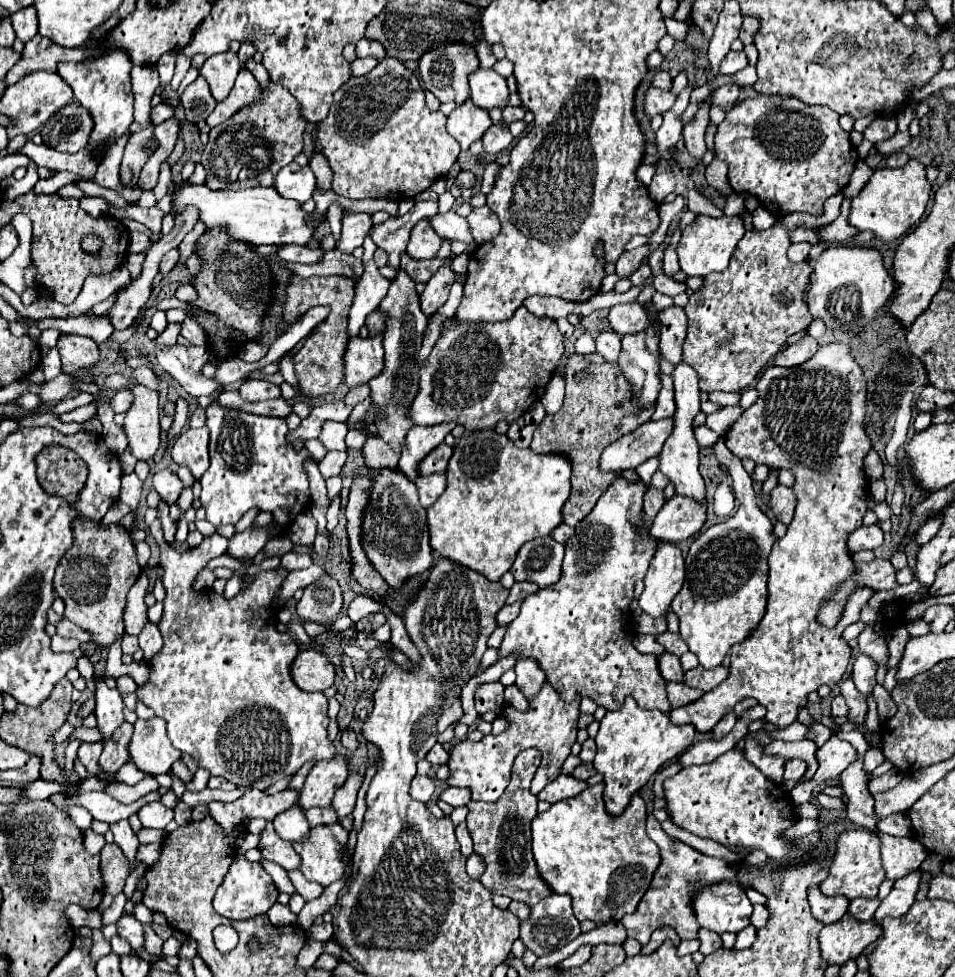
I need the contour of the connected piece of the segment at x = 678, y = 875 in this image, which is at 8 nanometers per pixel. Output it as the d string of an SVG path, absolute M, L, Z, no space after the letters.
M653 816L647 818L647 834L649 834L649 838L655 840L655 844L661 850L661 864L655 870L651 886L645 892L643 900L639 902L637 912L629 914L621 920L623 926L627 928L627 936L639 940L641 944L647 944L651 938L651 932L655 928L673 926L677 930L677 934L681 936L681 940L693 940L693 938L697 938L699 924L697 924L693 908L691 908L691 896L697 890L701 890L703 886L711 886L711 884L723 882L723 880L735 880L737 874L725 860L705 856L705 854L693 850L691 846L667 836L661 830L661 824Z

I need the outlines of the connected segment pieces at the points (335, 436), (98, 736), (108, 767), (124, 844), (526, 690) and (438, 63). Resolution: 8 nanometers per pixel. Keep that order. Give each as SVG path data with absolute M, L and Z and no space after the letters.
M325 422L319 440L327 450L347 450L345 446L345 434L347 434L347 424L341 422Z
M79 726L79 728L75 728L75 732L71 734L69 742L71 742L73 738L79 738L81 742L101 742L101 740L103 740L103 734L101 734L101 730L99 730L97 726L95 726L95 728Z
M123 722L113 734L109 740L103 742L103 754L99 758L99 764L103 766L105 772L117 772L127 760L129 760L129 754L127 754L127 742L133 734L133 724L129 722Z
M128 819L111 823L109 829L114 835L114 842L122 849L130 864L135 864L136 852L140 843Z
M519 660L515 664L515 672L517 672L515 686L521 690L521 694L527 700L535 698L535 694L541 690L541 686L545 682L545 674L539 672L539 668L533 660Z
M451 44L443 46L439 50L431 50L419 58L419 76L423 86L433 92L441 102L453 100L455 104L461 104L469 98L469 86L467 86L467 76L479 66L477 54L473 46L463 46L463 44Z

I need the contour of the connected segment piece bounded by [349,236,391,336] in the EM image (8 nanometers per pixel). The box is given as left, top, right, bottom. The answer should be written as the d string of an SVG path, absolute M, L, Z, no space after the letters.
M371 236L365 238L365 254L363 254L363 266L365 272L361 276L361 280L355 286L355 300L351 306L351 314L349 314L349 336L359 334L359 328L365 324L365 318L379 306L379 302L385 298L391 280L383 278L373 262L373 254L377 250L375 242L371 240Z

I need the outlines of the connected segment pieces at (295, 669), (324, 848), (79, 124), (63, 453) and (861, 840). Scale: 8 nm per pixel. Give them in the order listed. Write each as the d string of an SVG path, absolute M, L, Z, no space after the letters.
M301 650L291 664L291 678L301 690L307 692L323 692L333 686L335 666L317 650Z
M339 822L331 826L311 828L309 836L303 842L293 844L295 852L301 856L299 870L303 876L323 886L339 880L343 876L343 862L339 852L347 838L349 832L343 830Z
M71 100L63 110L57 110L41 128L43 144L61 150L61 152L77 152L85 148L89 142L89 134L93 130L91 114L79 106L79 102Z
M47 446L41 450L37 460L37 478L43 484L47 494L57 494L65 498L69 506L77 502L79 490L87 480L87 466L85 462L71 450L63 446Z
M847 830L839 836L837 852L829 868L829 876L821 884L821 888L827 888L827 896L835 896L835 894L843 894L847 898L877 896L879 884L883 880L885 880L885 870L881 866L879 838L869 830Z

